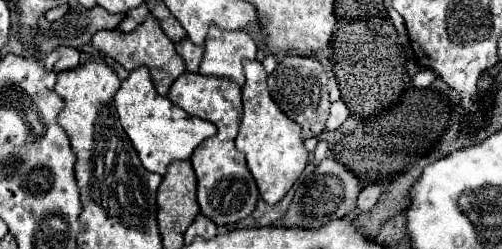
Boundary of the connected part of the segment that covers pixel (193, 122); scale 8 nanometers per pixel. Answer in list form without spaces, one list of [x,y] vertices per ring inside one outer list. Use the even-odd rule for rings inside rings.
[[[139,67],[129,73],[129,77],[121,83],[121,89],[115,93],[113,105],[117,109],[121,127],[139,153],[143,167],[151,173],[165,175],[169,163],[177,159],[189,159],[193,155],[193,149],[203,139],[217,133],[217,127],[211,121],[189,115],[181,107],[173,105],[167,97],[161,97],[153,87],[147,67]]]

